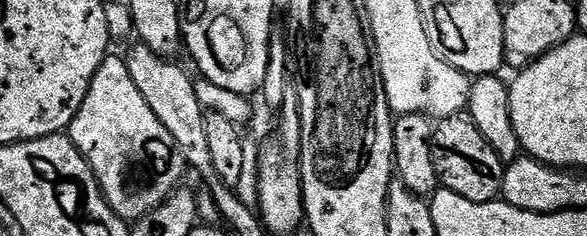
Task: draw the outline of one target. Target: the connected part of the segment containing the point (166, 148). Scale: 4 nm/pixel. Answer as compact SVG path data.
M107 56L103 60L103 64L99 64L99 72L95 72L95 76L91 80L91 88L87 92L87 96L83 100L83 104L79 108L79 112L73 117L73 122L70 124L67 134L73 139L78 152L85 157L89 162L89 167L93 170L93 175L97 177L97 182L101 186L103 196L107 200L110 208L121 218L126 220L136 220L142 218L147 212L151 212L159 204L163 204L169 199L169 195L174 190L178 189L180 180L184 174L187 174L185 158L177 150L177 142L171 140L171 132L167 132L167 128L163 128L163 124L159 124L159 116L155 116L155 112L151 112L151 108L147 108L147 100L143 100L143 96L139 93L139 88L135 88L135 80L131 80L131 72L127 72L127 64L124 57Z

